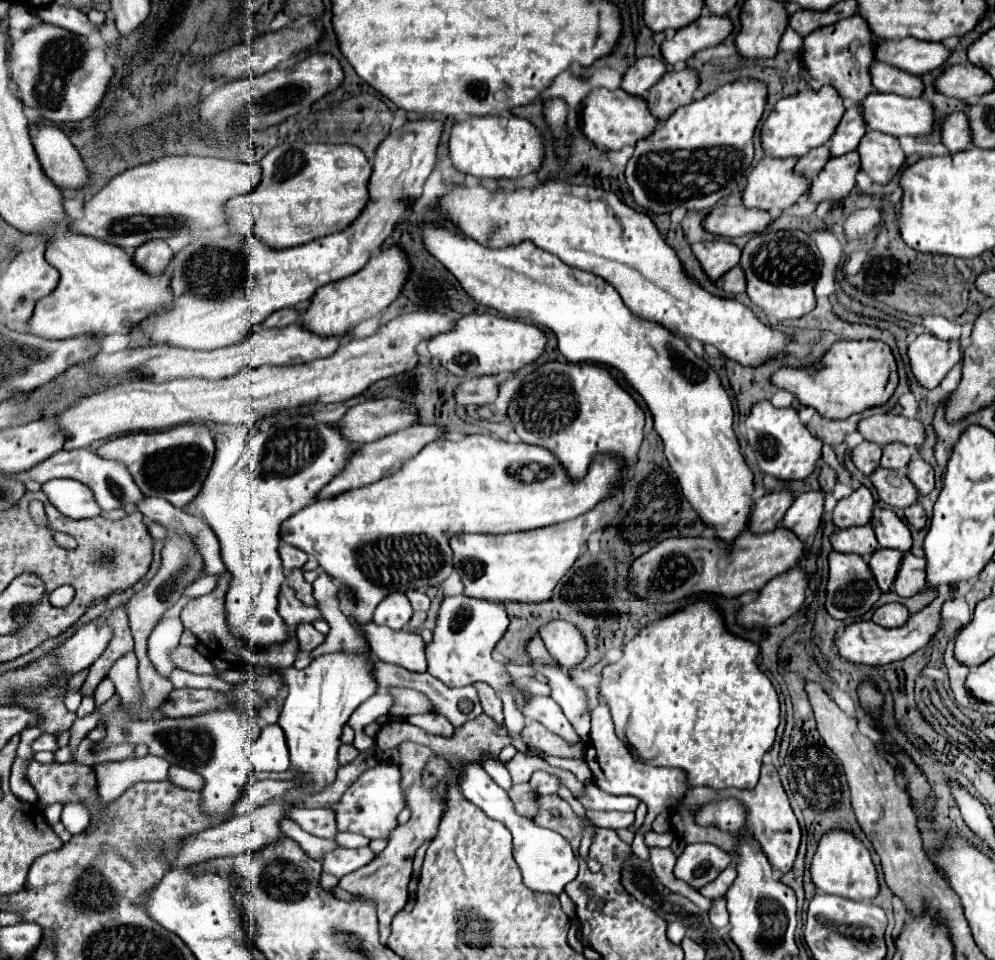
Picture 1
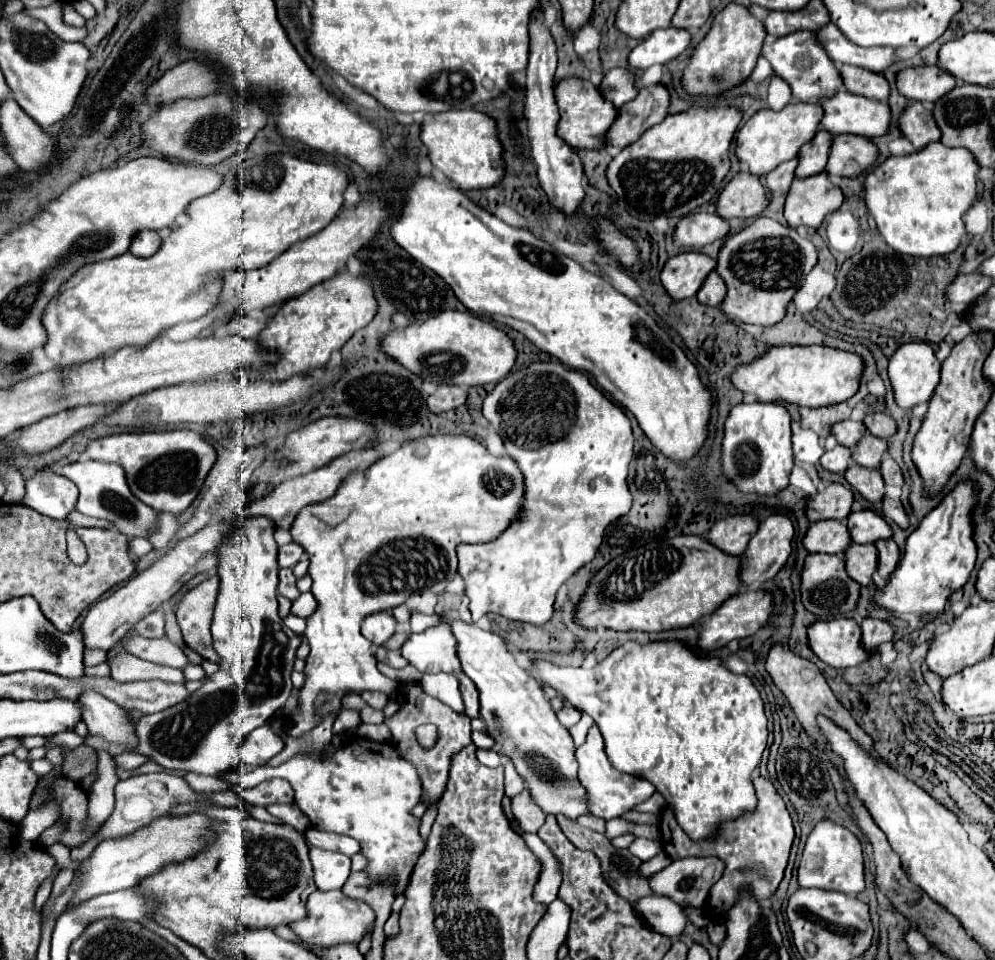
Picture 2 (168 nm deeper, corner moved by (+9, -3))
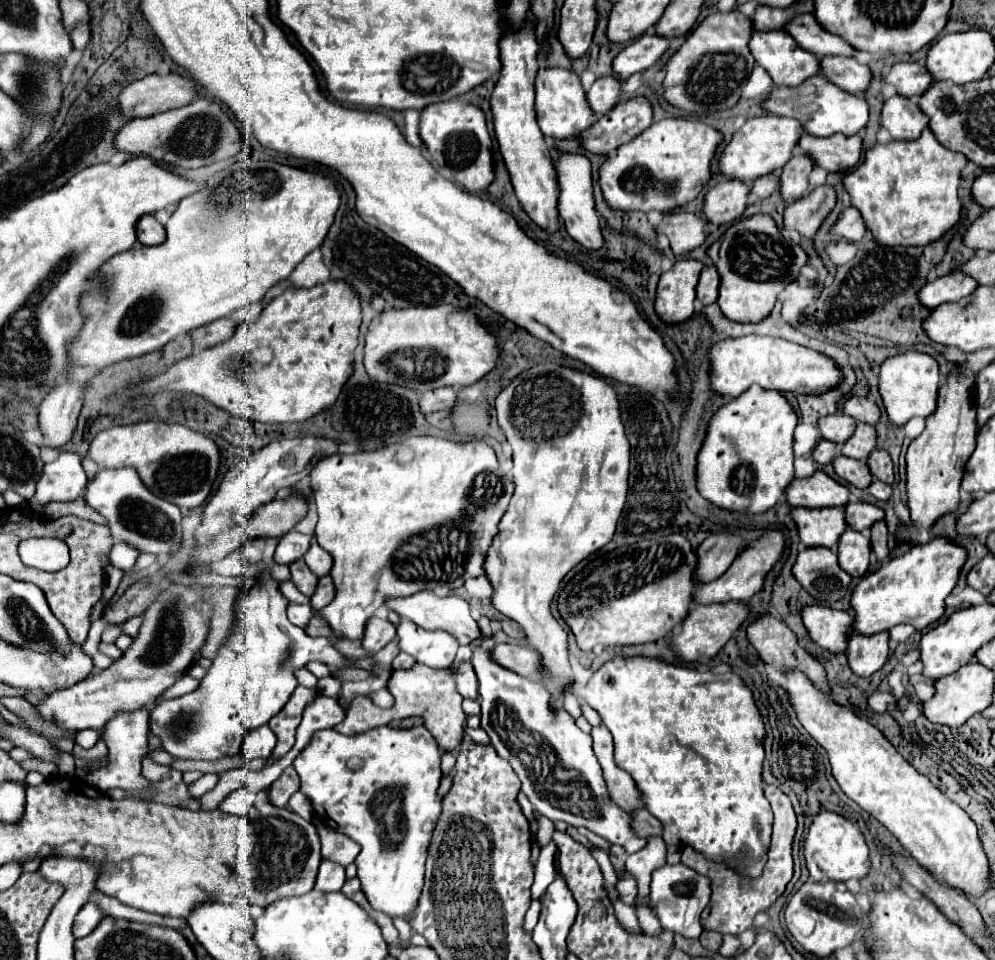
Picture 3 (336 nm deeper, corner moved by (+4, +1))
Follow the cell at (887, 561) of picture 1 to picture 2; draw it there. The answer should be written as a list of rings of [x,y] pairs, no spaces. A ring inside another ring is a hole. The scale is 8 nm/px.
[[[851,544],[851,548],[847,548],[843,552],[843,560],[845,560],[845,570],[847,574],[859,582],[861,586],[869,586],[871,584],[871,574],[875,572],[877,566],[877,552],[873,544]]]

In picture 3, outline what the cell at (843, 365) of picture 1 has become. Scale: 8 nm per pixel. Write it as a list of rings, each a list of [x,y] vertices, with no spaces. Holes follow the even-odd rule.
[[[742,336],[718,340],[708,352],[708,358],[712,360],[712,388],[718,394],[726,396],[740,396],[752,384],[758,384],[764,390],[778,392],[824,394],[844,380],[840,366],[830,356],[770,336]]]

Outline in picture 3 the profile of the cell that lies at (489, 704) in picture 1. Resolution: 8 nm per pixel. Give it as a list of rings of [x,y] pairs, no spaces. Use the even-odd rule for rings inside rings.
[[[470,662],[460,664],[460,668],[456,672],[456,684],[458,684],[458,692],[464,698],[478,700],[478,678],[476,678],[474,668],[472,668]]]

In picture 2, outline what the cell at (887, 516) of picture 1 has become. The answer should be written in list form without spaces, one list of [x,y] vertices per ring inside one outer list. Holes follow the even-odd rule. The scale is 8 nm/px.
[[[857,510],[847,516],[847,528],[851,532],[853,542],[871,544],[881,538],[891,536],[891,528],[883,516],[873,510]]]

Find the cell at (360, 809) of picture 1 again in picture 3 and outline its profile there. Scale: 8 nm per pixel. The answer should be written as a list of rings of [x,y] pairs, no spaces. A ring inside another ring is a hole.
[[[378,726],[356,736],[318,730],[292,762],[300,776],[300,792],[312,802],[314,816],[362,846],[356,858],[362,890],[374,910],[390,916],[408,918],[420,896],[424,862],[440,816],[436,794],[442,776],[440,754],[424,726],[412,730]],[[376,810],[396,810],[392,826],[378,818]]]

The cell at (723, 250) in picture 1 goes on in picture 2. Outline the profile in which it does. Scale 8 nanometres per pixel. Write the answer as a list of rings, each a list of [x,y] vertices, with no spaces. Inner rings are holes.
[[[683,252],[665,262],[661,272],[661,284],[675,302],[691,298],[697,294],[705,276],[713,268],[715,268],[713,258],[697,252]]]

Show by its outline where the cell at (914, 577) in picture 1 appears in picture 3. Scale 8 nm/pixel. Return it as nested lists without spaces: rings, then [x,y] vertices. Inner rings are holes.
[[[876,522],[876,526],[872,526],[870,532],[870,542],[872,542],[872,552],[876,554],[878,560],[888,560],[894,540],[886,528],[886,522]]]

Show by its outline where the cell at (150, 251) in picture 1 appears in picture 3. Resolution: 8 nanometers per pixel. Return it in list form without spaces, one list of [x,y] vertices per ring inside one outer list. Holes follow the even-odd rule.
[[[154,216],[140,218],[140,222],[136,224],[136,230],[138,230],[138,240],[144,246],[156,246],[166,240],[166,230]]]

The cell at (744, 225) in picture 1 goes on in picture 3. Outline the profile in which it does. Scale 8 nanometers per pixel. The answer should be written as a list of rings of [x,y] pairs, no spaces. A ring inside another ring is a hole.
[[[672,212],[664,216],[658,232],[664,232],[670,240],[674,254],[682,256],[706,242],[708,220],[704,214],[696,212]]]

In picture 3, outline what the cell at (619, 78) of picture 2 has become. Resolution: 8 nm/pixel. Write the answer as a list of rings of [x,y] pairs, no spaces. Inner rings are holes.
[[[602,76],[592,84],[586,96],[594,114],[600,118],[622,98],[622,82],[616,76]]]

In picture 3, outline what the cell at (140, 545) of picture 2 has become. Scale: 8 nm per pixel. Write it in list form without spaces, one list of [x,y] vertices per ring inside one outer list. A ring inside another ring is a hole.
[[[118,542],[110,550],[110,564],[120,568],[120,570],[124,570],[124,572],[128,572],[134,566],[138,554],[140,552],[136,552],[134,546],[126,546],[124,542]]]

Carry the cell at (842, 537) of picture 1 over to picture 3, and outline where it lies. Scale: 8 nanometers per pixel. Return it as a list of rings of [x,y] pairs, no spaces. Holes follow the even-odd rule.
[[[794,508],[792,518],[798,526],[800,540],[806,546],[824,546],[836,550],[840,534],[844,534],[848,528],[844,508]]]

